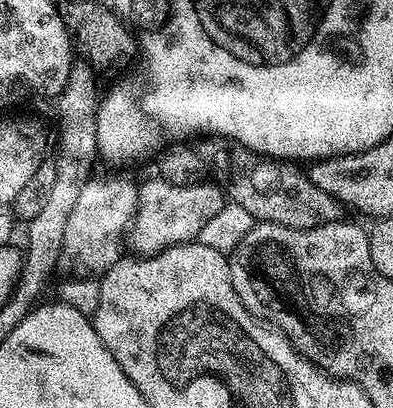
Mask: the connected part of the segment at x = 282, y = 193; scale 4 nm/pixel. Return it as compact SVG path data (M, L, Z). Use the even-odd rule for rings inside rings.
M206 139L196 152L206 161L209 176L255 222L271 221L293 229L311 229L327 221L343 220L344 205L285 159L267 159L243 145L225 139ZM215 177L215 178L214 178ZM234 200L234 201L233 201Z

